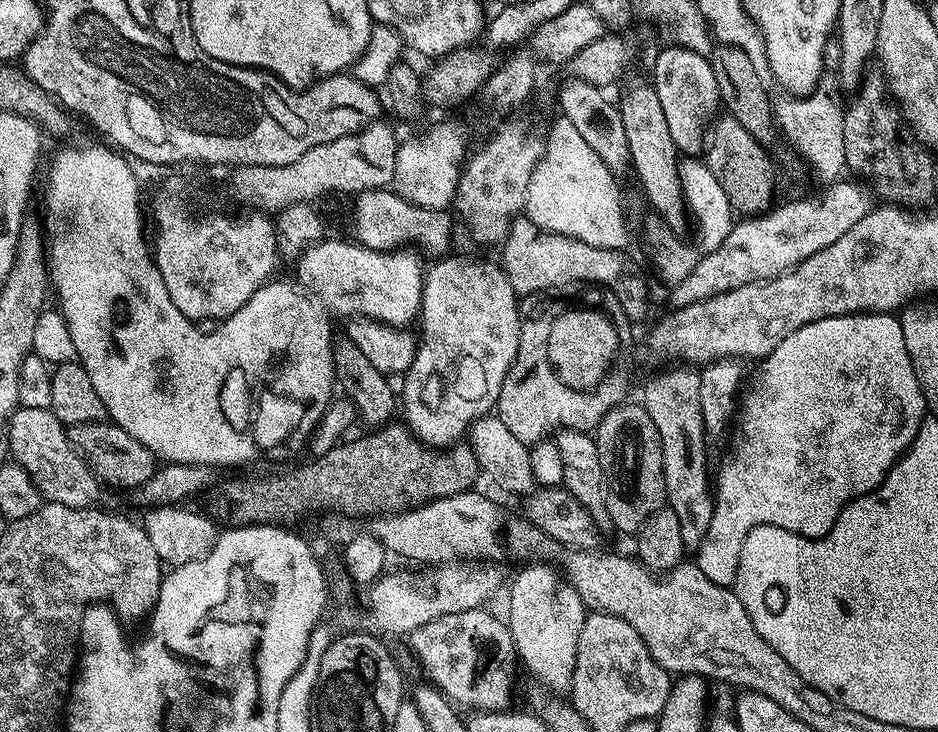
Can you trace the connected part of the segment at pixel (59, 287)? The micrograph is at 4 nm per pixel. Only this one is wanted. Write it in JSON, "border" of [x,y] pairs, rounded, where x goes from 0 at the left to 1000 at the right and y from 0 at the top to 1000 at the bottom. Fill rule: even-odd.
{"border":[[[90,197],[86,202],[64,202],[55,213],[55,220],[51,224],[51,247],[47,251],[47,295],[45,294],[45,316],[49,324],[49,359],[51,363],[51,381],[53,384],[54,398],[60,399],[60,410],[64,414],[64,426],[68,430],[68,443],[72,447],[72,459],[77,463],[77,473],[81,478],[80,490],[92,505],[92,511],[96,511],[96,522],[100,526],[100,533],[104,538],[104,544],[109,544],[109,555],[113,555],[115,561],[115,574],[120,579],[125,579],[130,587],[134,587],[134,593],[139,593],[139,598],[147,598],[147,604],[151,604],[151,609],[156,609],[164,619],[172,630],[180,634],[225,634],[227,637],[236,637],[235,634],[264,634],[268,628],[277,628],[280,623],[290,623],[293,617],[307,617],[310,612],[316,612],[325,605],[333,589],[339,582],[339,577],[343,571],[343,566],[349,560],[351,552],[356,545],[356,510],[354,505],[354,471],[356,469],[356,458],[354,459],[354,432],[350,428],[350,421],[358,432],[367,432],[366,434],[378,434],[381,432],[390,432],[393,437],[406,437],[409,443],[419,445],[435,445],[438,444],[438,437],[441,439],[448,429],[448,408],[450,407],[450,396],[452,395],[452,372],[450,361],[448,366],[448,355],[442,350],[445,346],[439,342],[417,342],[415,344],[404,344],[398,339],[387,339],[386,335],[378,331],[370,333],[367,328],[352,328],[345,325],[340,331],[333,331],[327,335],[328,339],[320,350],[320,357],[316,361],[316,377],[320,383],[294,383],[295,380],[287,381],[286,387],[280,388],[273,400],[267,407],[267,413],[262,413],[262,418],[258,418],[249,429],[245,429],[241,436],[235,439],[232,451],[228,456],[214,458],[213,452],[208,449],[206,437],[198,434],[198,429],[194,429],[194,423],[190,423],[190,418],[186,418],[186,411],[181,408],[181,402],[177,398],[177,385],[173,385],[173,374],[168,369],[164,354],[163,340],[154,329],[154,301],[149,296],[149,251],[145,247],[145,240],[141,236],[141,230],[135,224],[138,220],[133,217],[127,206],[120,205],[118,201],[110,202],[107,197]]]}

